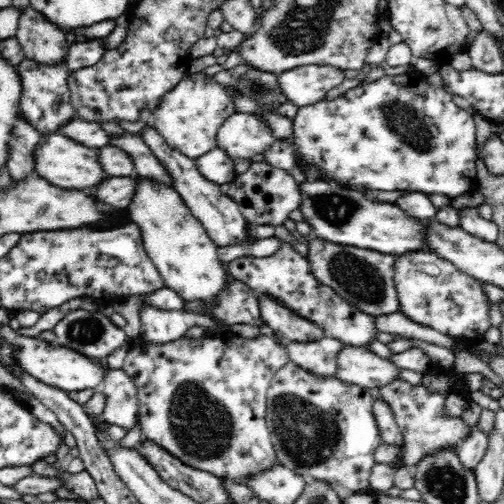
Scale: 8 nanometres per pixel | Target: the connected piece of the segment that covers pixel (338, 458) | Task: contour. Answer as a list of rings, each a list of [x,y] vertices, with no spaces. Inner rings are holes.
[[[289,361],[272,377],[267,392],[266,424],[272,444],[282,466],[307,479],[323,480],[344,492],[371,491],[370,476],[376,464],[374,452],[382,444],[380,427],[373,411],[373,399],[368,387],[340,380],[338,375],[318,375],[314,371]]]

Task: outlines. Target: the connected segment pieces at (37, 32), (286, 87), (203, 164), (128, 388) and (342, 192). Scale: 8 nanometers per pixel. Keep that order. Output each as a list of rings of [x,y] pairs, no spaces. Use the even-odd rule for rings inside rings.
[[[32,7],[20,11],[16,38],[20,41],[28,60],[50,66],[64,65],[71,45],[66,41],[66,31],[60,29]]]
[[[300,66],[280,73],[282,94],[298,108],[321,102],[330,90],[341,86],[347,79],[340,68]]]
[[[218,147],[196,159],[196,166],[206,179],[216,184],[230,184],[238,180],[238,174],[234,171],[234,159],[229,158],[226,152]]]
[[[109,369],[98,389],[105,398],[101,413],[103,420],[123,428],[127,433],[140,423],[138,383],[126,370]]]
[[[300,178],[300,191],[303,200],[300,209],[305,221],[310,223],[314,234],[327,241],[396,257],[406,252],[428,251],[426,234],[435,220],[408,216],[396,203],[380,203],[363,191],[340,187],[334,183]]]

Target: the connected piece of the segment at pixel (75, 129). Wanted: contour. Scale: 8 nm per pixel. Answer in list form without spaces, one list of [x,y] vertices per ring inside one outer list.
[[[78,117],[71,124],[68,124],[68,127],[64,127],[60,133],[88,148],[100,150],[113,144],[111,142],[113,138],[100,123],[86,122]]]

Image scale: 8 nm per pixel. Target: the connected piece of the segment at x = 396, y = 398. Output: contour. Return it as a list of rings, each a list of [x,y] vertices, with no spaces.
[[[404,379],[394,380],[392,384],[381,387],[380,398],[384,399],[392,407],[396,421],[400,425],[403,434],[401,444],[401,462],[403,466],[411,468],[418,466],[424,458],[440,452],[440,450],[459,450],[460,444],[472,432],[472,426],[468,425],[461,415],[453,416],[446,413],[446,393],[432,391],[424,385],[408,383]]]

